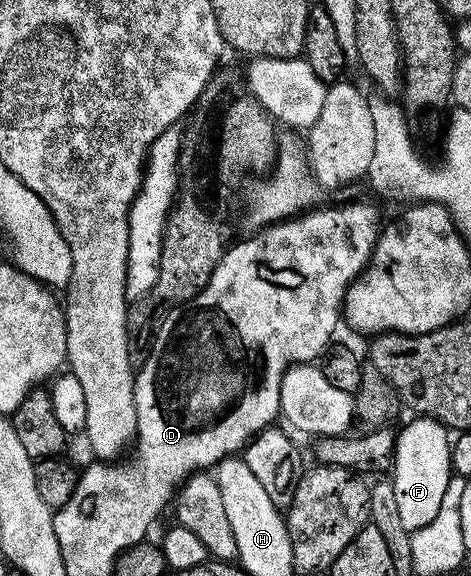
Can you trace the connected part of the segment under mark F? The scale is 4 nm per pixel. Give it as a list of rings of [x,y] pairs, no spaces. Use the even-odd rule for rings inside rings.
[[[414,416],[395,440],[394,465],[391,480],[403,527],[408,532],[424,528],[437,517],[441,500],[453,478],[451,465],[452,440],[448,428],[434,416]]]

